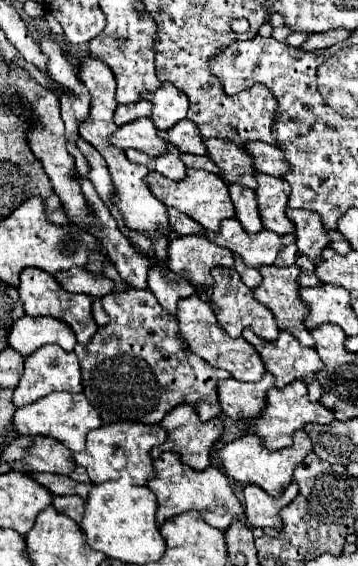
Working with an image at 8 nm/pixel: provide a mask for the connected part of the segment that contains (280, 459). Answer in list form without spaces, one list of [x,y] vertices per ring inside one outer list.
[[[297,430],[293,434],[293,444],[289,448],[281,448],[281,450],[275,450],[275,452],[269,452],[259,440],[257,436],[241,436],[229,444],[225,444],[217,456],[219,456],[219,462],[223,464],[227,476],[231,476],[233,480],[241,482],[241,484],[257,484],[261,486],[267,494],[271,496],[281,496],[281,492],[285,492],[287,484],[291,484],[291,476],[293,476],[293,470],[297,468],[297,464],[303,462],[303,458],[311,452],[311,440],[309,436],[303,432],[303,430]]]

